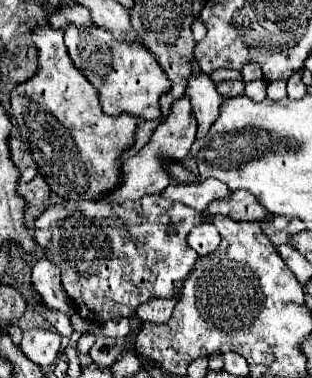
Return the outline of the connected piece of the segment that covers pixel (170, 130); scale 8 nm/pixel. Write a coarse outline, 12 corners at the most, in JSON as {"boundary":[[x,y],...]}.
{"boundary":[[189,96],[123,162],[107,200],[139,200],[171,184],[161,160],[185,158],[195,142]]}

